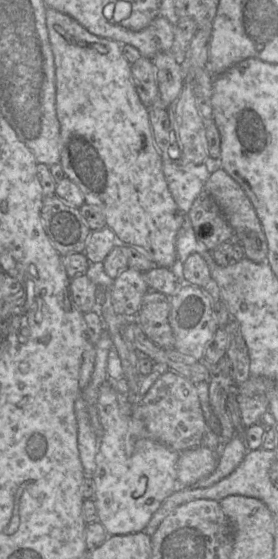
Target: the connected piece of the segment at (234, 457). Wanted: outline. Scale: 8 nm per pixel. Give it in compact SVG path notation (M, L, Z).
M235 435L221 448L218 464L214 472L185 488L205 488L214 485L230 475L244 459L247 452L248 448L243 443L242 438Z

